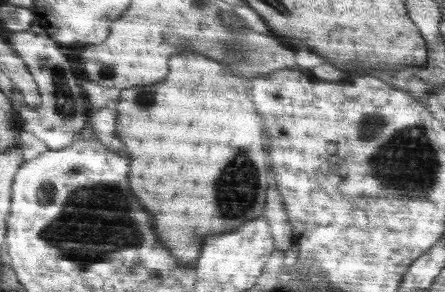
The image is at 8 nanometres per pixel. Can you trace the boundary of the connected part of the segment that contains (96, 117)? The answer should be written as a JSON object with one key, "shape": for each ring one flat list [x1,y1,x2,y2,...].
{"shape":[[115,106,101,108,91,113,90,127,95,131,95,139,113,151,122,152,125,149,125,143,117,133,117,126,119,126,119,113]]}

